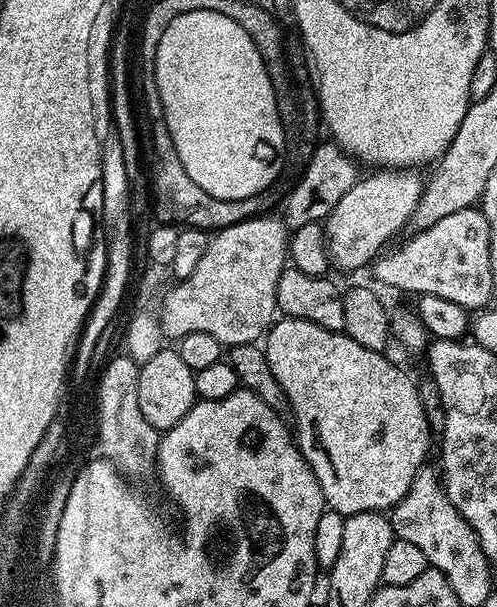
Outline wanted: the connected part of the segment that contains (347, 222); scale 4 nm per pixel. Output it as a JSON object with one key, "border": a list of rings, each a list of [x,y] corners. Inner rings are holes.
{"border":[[[374,171],[371,177],[363,176],[347,191],[344,199],[332,207],[332,211],[326,216],[324,228],[326,230],[326,246],[330,252],[330,260],[333,268],[337,269],[362,269],[371,264],[391,244],[390,240],[401,229],[410,224],[412,211],[416,211],[416,205],[420,203],[424,188],[423,178],[417,177],[414,171]]]}

